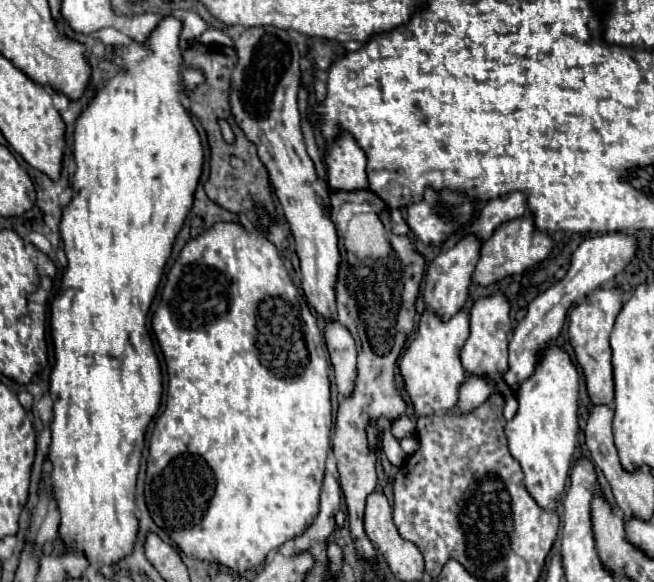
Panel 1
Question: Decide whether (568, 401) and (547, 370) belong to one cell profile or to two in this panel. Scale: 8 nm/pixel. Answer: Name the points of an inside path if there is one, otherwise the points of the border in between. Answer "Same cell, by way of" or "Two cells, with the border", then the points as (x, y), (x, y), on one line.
Same cell, by way of (556, 393)

